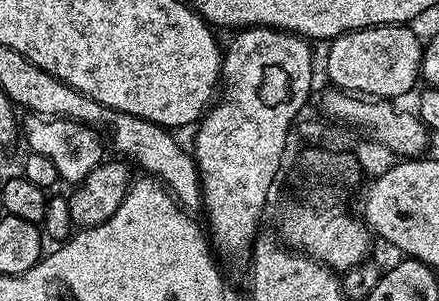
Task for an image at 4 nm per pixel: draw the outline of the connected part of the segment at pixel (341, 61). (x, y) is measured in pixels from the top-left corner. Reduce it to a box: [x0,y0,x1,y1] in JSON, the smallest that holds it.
[326,25,423,101]

